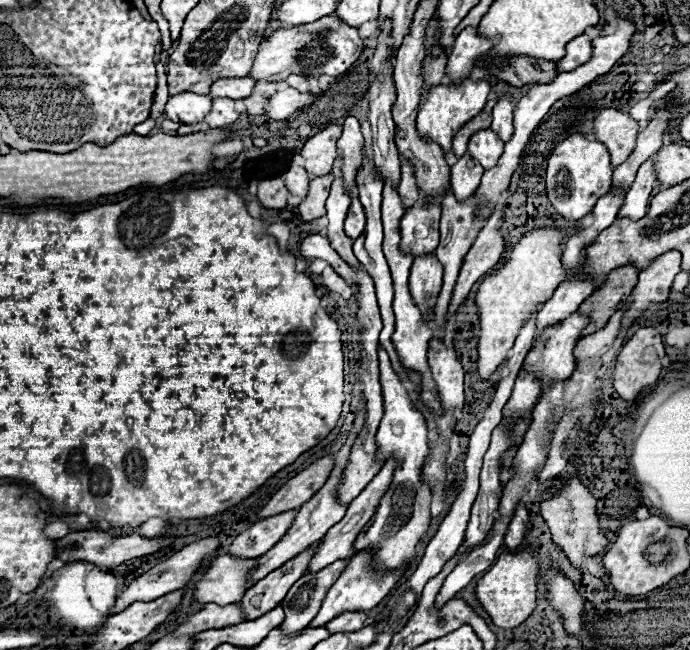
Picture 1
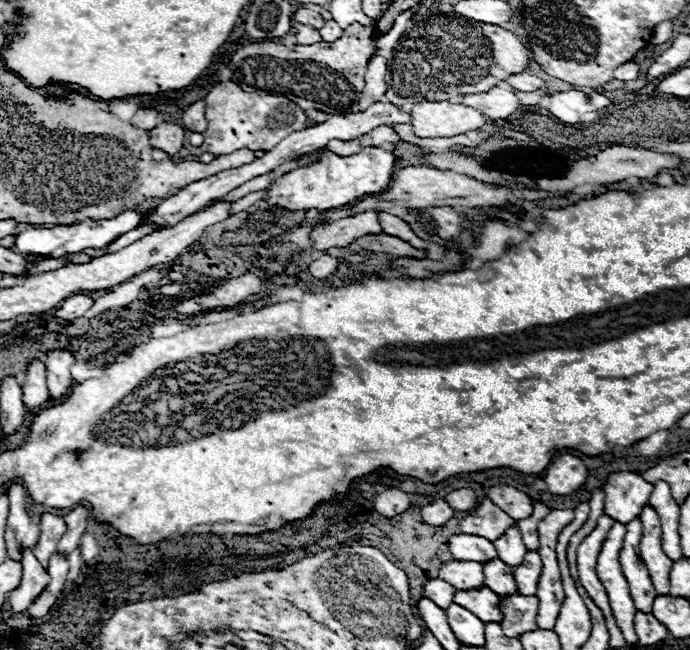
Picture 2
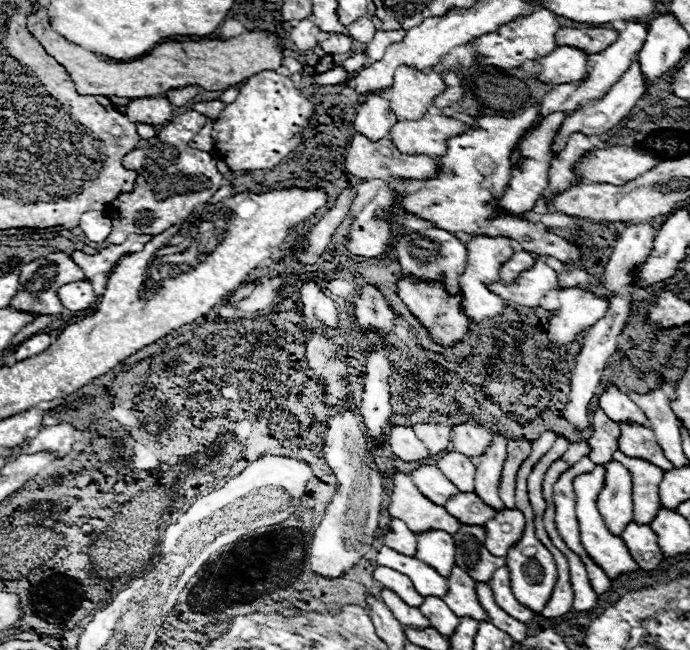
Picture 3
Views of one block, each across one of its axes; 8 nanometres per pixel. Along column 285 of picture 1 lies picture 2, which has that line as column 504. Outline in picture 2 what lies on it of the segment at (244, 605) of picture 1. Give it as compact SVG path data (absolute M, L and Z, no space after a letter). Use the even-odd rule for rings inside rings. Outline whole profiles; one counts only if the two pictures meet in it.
M492 560L482 568L484 568L484 582L492 592L496 592L498 596L510 596L510 592L518 592L510 566L506 566L500 560Z

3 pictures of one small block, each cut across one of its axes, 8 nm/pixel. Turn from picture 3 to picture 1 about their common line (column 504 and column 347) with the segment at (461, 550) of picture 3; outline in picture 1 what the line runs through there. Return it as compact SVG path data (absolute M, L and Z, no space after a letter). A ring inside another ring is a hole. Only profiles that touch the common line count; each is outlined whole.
M336 560L334 564L326 566L316 574L304 574L282 600L286 618L280 628L284 628L284 632L298 632L300 628L306 628L320 610L328 588L338 580L346 566L348 560Z

